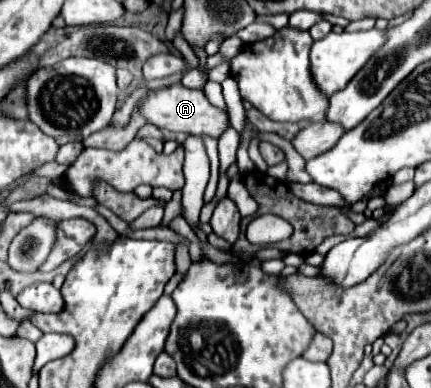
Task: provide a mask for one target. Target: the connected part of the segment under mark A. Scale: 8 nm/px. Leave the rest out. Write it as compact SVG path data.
M177 83L173 87L149 91L145 95L145 99L143 99L141 113L143 113L143 117L149 123L153 123L157 127L163 127L163 129L169 129L169 131L187 133L187 135L207 135L207 137L219 139L231 127L229 113L225 109L219 109L219 107L211 105L203 91L187 89L181 83Z

